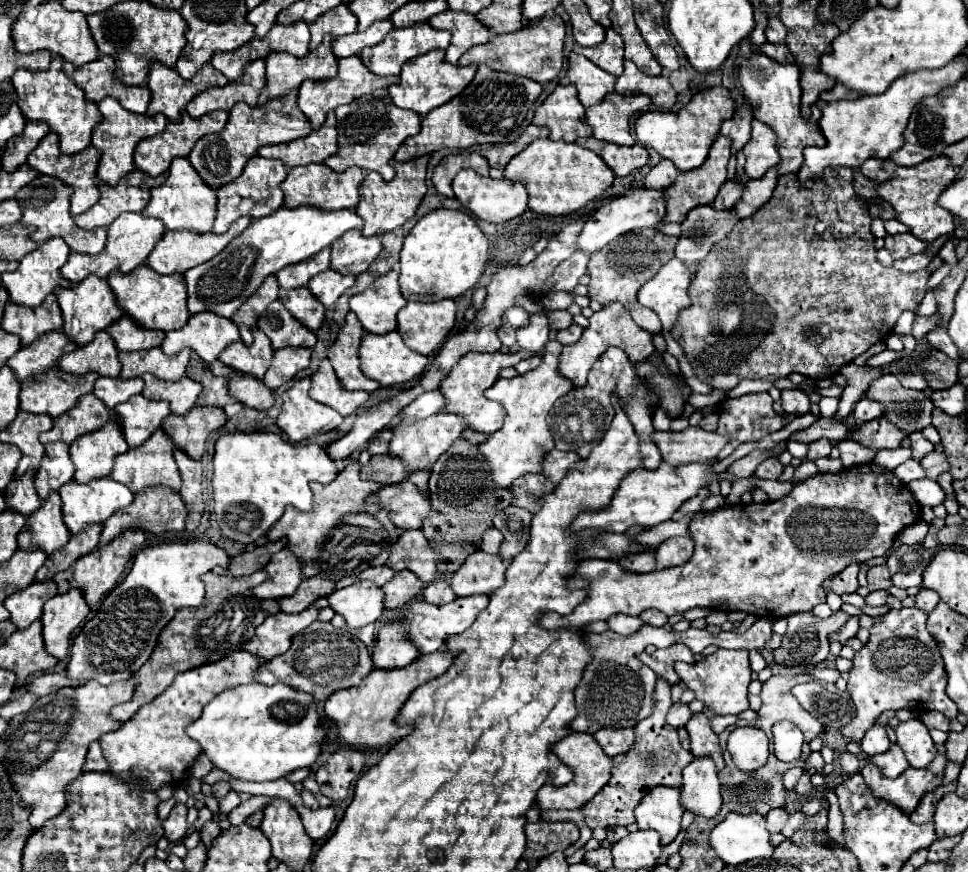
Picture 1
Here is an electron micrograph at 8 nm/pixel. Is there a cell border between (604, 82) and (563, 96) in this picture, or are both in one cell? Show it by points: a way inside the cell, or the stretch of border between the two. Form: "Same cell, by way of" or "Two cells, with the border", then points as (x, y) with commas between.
Two cells, with the border (561, 83), (565, 86), (569, 84), (575, 85), (578, 99), (582, 105), (585, 105), (585, 108)

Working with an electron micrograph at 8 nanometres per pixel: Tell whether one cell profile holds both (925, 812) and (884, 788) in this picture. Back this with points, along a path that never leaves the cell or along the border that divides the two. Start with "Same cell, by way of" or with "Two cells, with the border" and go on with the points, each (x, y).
Two cells, with the border (910, 816), (918, 808), (926, 793), (935, 791), (940, 785), (943, 785)

